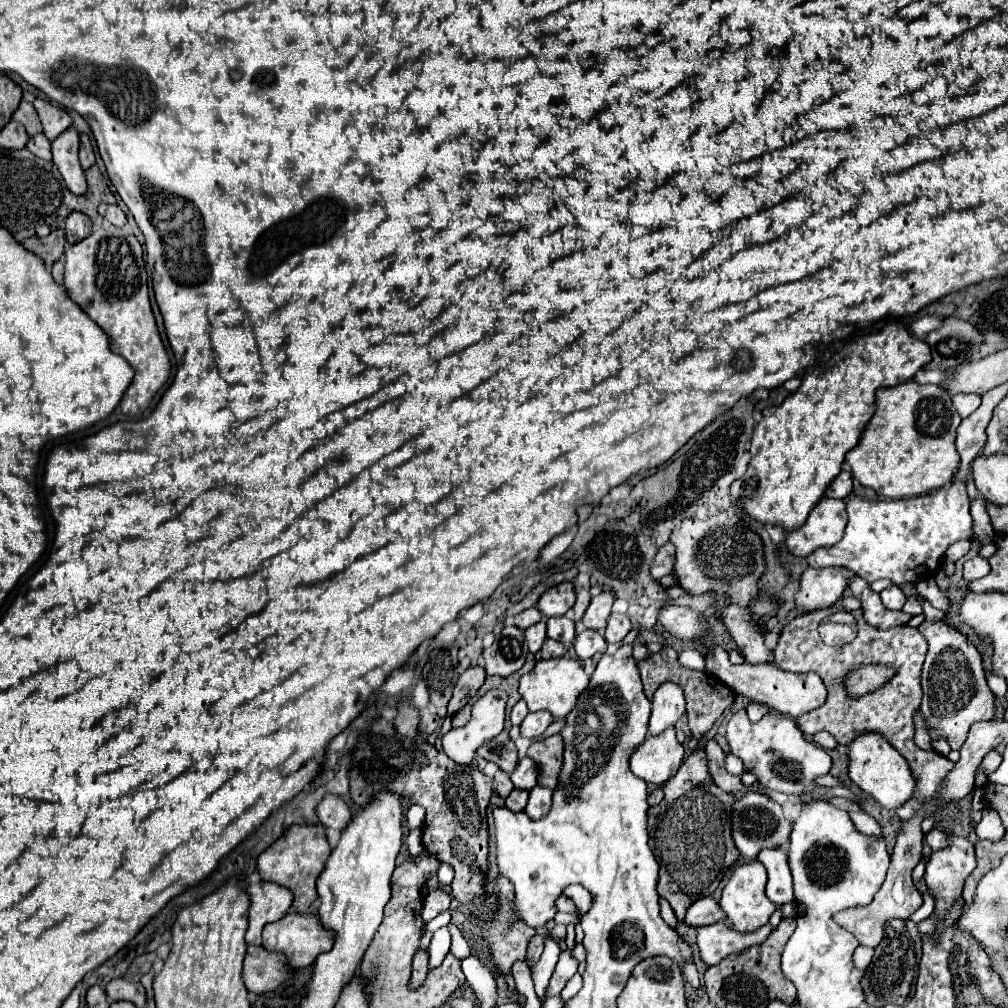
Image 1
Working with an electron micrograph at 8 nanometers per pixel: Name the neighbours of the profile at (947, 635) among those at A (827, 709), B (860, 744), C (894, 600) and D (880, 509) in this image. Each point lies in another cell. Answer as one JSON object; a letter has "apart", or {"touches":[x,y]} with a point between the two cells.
{"A":{"touches":[922,665]},"B":"apart","C":"apart","D":"apart"}

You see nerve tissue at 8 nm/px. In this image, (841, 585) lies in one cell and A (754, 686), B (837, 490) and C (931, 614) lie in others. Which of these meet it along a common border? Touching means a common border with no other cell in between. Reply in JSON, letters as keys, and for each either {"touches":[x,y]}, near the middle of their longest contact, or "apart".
{"A":"apart","B":"apart","C":"apart"}

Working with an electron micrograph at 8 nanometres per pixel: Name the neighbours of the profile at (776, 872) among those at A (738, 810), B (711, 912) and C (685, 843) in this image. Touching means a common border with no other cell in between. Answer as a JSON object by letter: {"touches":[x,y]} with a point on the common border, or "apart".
{"A":{"touches":[770,848]},"B":"apart","C":"apart"}

